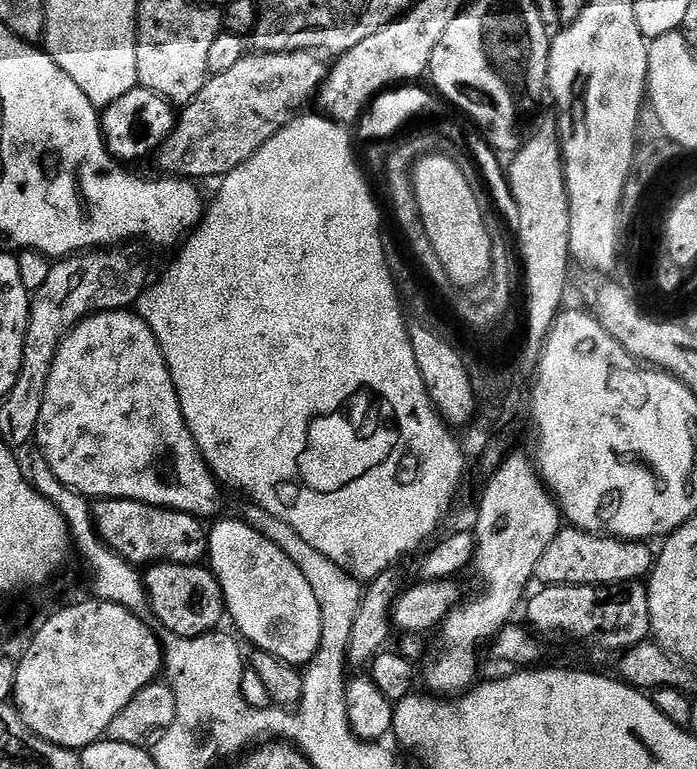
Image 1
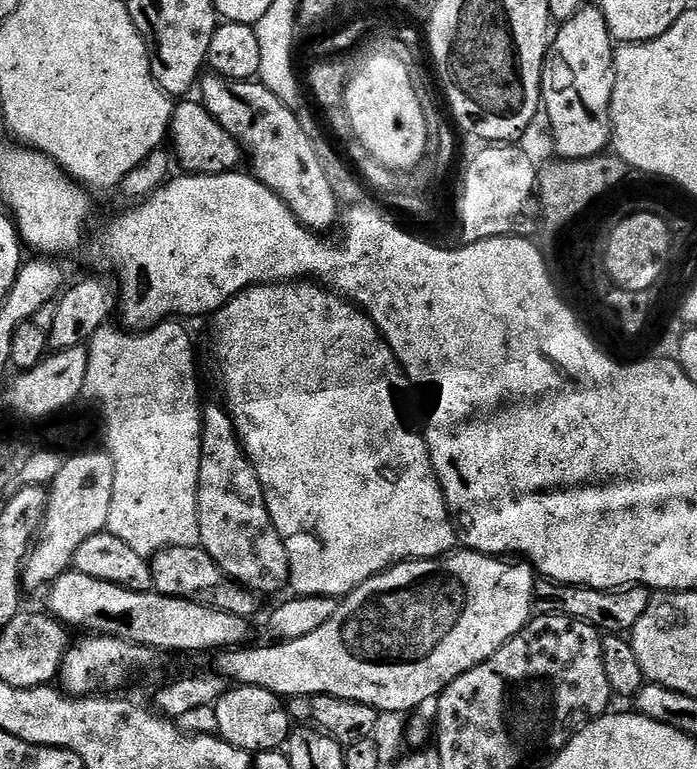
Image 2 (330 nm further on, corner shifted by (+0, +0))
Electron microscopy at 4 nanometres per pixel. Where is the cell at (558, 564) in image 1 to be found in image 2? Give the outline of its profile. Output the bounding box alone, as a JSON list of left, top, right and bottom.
[534,578,653,634]

